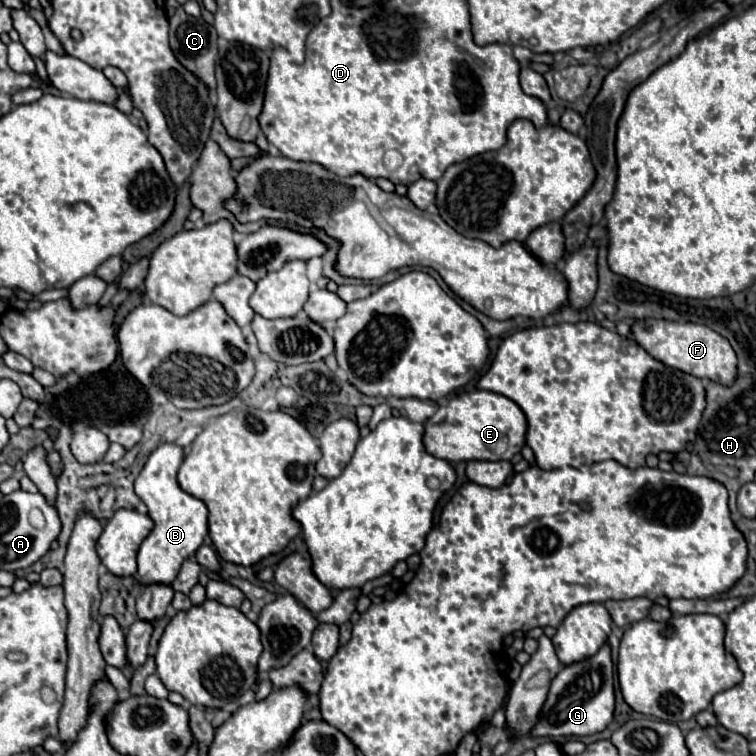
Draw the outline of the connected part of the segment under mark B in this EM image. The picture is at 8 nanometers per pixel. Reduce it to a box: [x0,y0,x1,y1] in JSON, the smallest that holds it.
[135,444,207,586]

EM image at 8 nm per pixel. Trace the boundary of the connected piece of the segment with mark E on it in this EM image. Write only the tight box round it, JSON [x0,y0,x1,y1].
[423,390,525,462]

